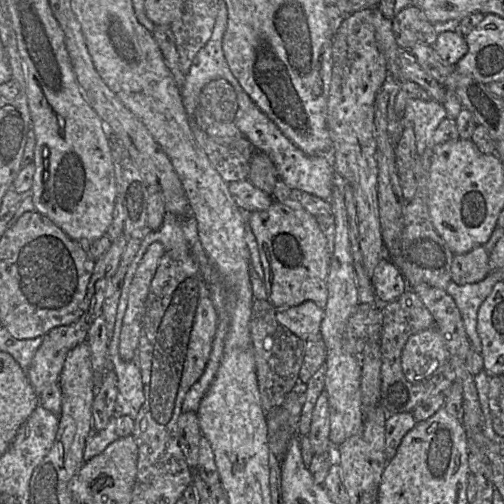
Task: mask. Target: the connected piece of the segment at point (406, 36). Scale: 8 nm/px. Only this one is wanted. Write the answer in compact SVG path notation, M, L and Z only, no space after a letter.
M416 5L405 7L394 16L392 30L398 47L404 50L415 44L433 46L439 34L439 28L429 22Z

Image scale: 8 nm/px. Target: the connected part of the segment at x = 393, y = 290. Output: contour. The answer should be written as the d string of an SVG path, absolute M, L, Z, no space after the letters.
M389 258L379 261L371 282L380 304L394 301L409 288L402 273Z

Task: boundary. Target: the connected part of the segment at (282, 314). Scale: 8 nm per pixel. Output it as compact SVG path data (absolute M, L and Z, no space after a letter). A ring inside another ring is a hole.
M307 301L297 306L277 309L277 321L303 341L320 337L324 309Z

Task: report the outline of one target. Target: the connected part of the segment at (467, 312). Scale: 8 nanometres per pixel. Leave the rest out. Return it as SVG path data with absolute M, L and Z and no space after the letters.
M500 269L490 271L479 282L457 285L450 281L446 288L446 292L453 298L460 311L471 346L478 354L482 352L481 340L477 333L478 310L498 281L503 281Z

